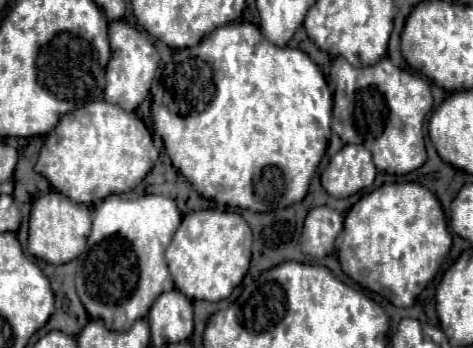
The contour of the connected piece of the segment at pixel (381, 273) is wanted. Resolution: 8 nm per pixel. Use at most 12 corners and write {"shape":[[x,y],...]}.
{"shape":[[427,187],[349,209],[343,273],[411,307],[451,249]]}

